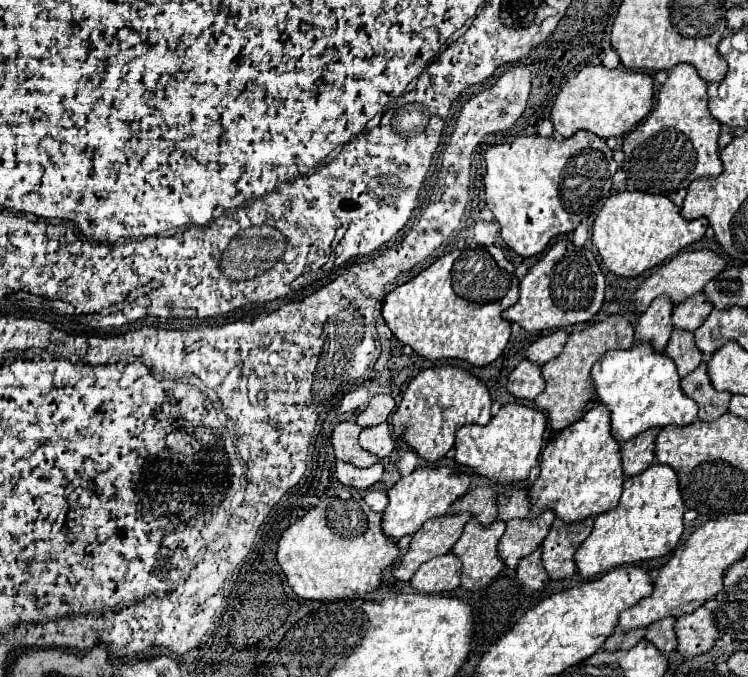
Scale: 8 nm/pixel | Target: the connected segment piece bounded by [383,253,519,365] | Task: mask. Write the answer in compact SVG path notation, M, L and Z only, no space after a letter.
M453 253L439 257L417 277L393 289L383 301L383 319L393 335L411 345L421 357L433 361L463 359L469 365L489 365L503 353L511 337L511 323L505 321L501 313L517 301L519 281L513 281L513 289L509 289L501 301L485 301L485 305L477 305L477 301L465 301L465 297L453 293L449 273L453 273Z

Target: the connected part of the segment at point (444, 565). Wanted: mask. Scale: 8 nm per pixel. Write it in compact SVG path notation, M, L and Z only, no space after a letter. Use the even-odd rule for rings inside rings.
M449 551L445 555L425 561L411 579L419 593L445 593L453 591L461 579L461 561Z

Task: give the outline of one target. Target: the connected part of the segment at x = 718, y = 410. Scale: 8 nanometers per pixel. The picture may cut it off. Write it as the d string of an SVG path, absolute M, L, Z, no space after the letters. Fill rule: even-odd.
M705 361L687 377L681 379L681 389L685 395L689 395L699 405L699 419L701 421L713 421L721 417L729 409L731 393L721 393L713 389L713 383L709 381L709 375L705 373Z

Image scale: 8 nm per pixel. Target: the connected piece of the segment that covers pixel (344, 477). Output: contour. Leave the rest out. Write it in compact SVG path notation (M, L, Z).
M337 461L335 463L337 469L335 469L335 475L337 479L347 485L347 487L353 487L353 489L369 489L373 487L381 475L383 475L383 465L381 463L375 463L373 467L367 467L367 469L359 469L355 465L349 465L345 461Z

